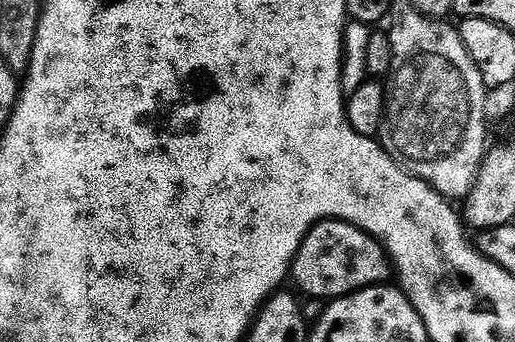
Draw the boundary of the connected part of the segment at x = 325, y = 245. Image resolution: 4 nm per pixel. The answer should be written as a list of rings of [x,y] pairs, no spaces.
[[[326,219],[306,234],[294,258],[290,276],[304,293],[330,302],[366,286],[387,283],[392,276],[392,266],[389,255],[370,234],[347,222]]]

